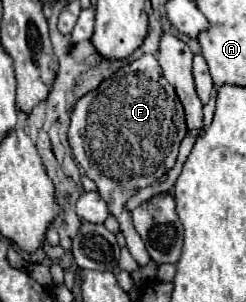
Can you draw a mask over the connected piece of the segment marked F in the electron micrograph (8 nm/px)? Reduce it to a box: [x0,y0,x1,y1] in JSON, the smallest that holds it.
[67,54,185,266]

